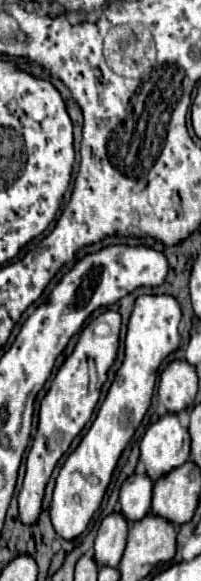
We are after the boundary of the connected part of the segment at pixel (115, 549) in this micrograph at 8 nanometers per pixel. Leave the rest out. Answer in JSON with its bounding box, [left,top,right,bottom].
[94,511,128,565]

